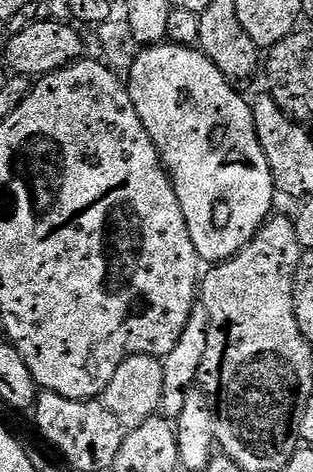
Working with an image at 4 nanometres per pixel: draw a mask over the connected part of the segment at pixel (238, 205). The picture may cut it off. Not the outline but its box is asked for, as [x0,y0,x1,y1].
[129,43,275,263]

